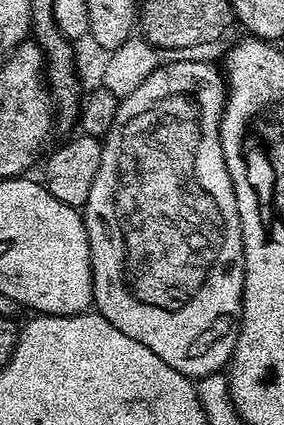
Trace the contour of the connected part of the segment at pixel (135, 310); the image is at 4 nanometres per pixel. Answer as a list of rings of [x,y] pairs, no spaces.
[[[176,61],[173,65],[161,64],[133,94],[121,100],[114,127],[103,138],[102,167],[94,187],[90,187],[90,199],[83,207],[84,226],[90,243],[92,260],[92,299],[95,312],[100,313],[122,335],[138,339],[142,347],[150,347],[162,363],[174,367],[174,371],[187,377],[201,379],[211,373],[221,372],[231,362],[232,352],[240,334],[240,316],[244,306],[244,240],[238,215],[238,203],[234,195],[234,183],[226,167],[226,159],[220,146],[220,124],[224,114],[226,77],[219,68],[208,61]]]

